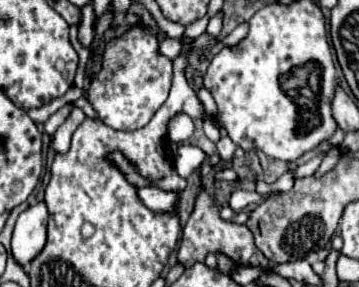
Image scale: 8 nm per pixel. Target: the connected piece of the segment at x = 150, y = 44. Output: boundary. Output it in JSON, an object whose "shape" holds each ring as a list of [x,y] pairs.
{"shape":[[[144,23],[134,25],[128,33],[106,43],[102,69],[92,79],[86,99],[98,113],[100,121],[120,131],[144,127],[168,99],[172,87],[172,59],[160,53],[160,41],[150,35]]]}

